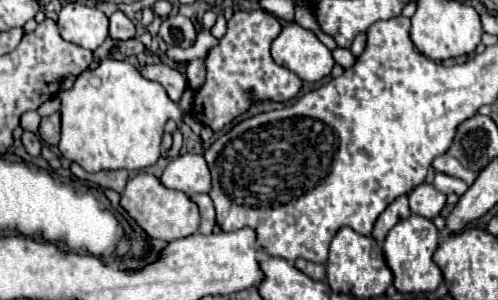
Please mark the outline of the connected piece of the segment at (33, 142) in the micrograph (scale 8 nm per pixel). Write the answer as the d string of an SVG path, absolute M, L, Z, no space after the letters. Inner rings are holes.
M25 132L21 140L23 140L25 150L27 150L31 156L41 156L41 140L39 140L37 134L33 134L33 132Z

